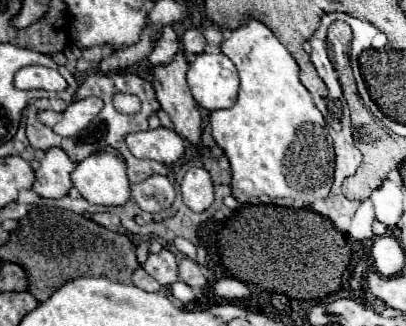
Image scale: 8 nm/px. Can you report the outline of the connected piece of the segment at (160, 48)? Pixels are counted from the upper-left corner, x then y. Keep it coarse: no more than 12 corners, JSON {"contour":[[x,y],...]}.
{"contour":[[168,25],[160,31],[148,61],[170,63],[180,39]]}

